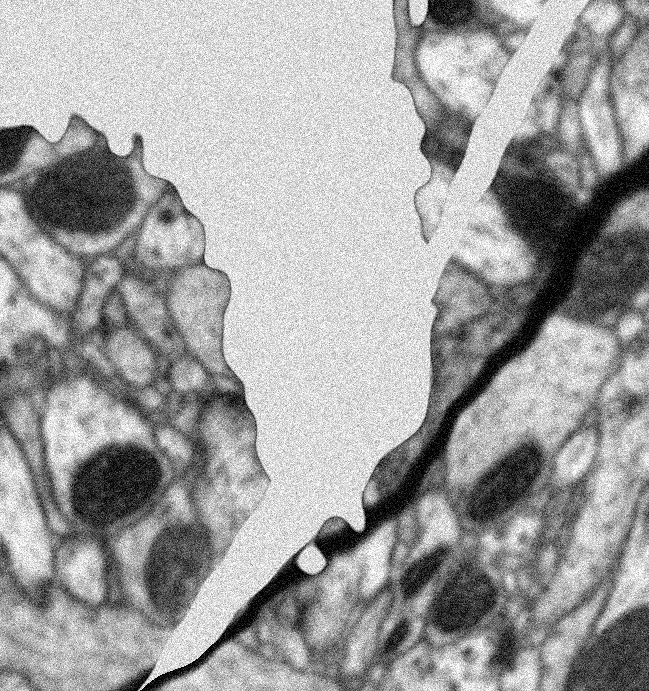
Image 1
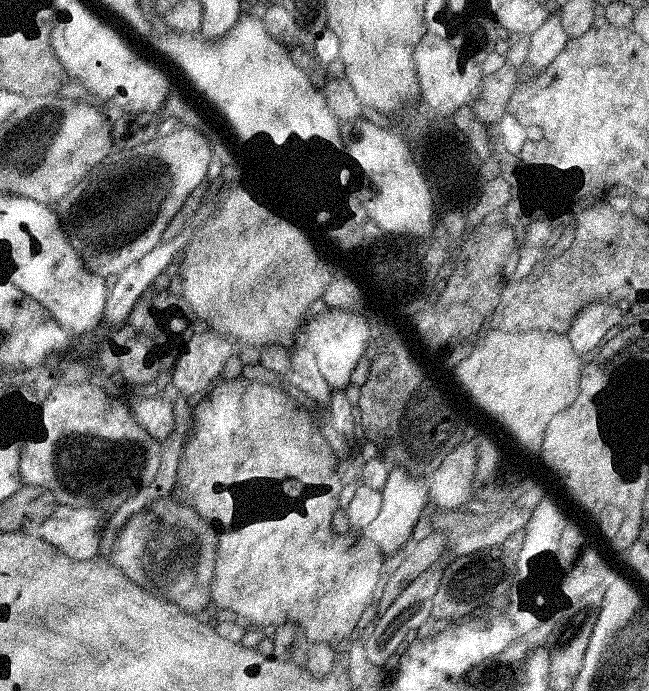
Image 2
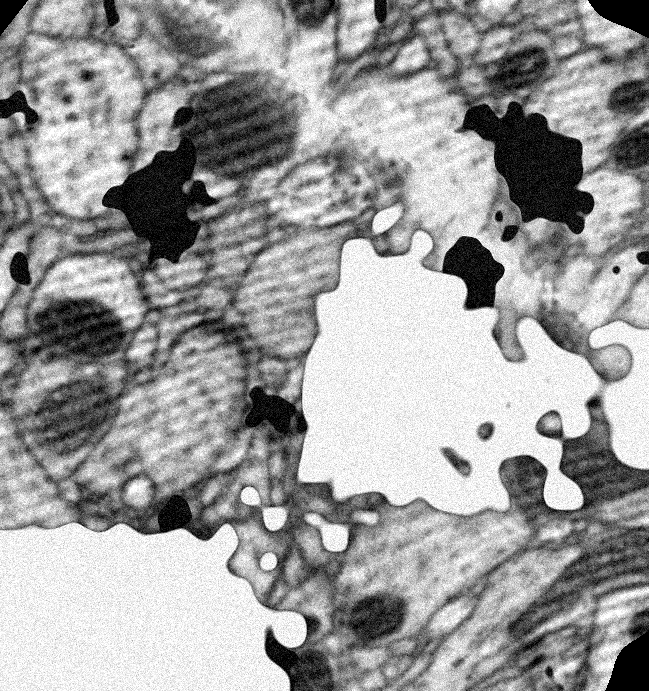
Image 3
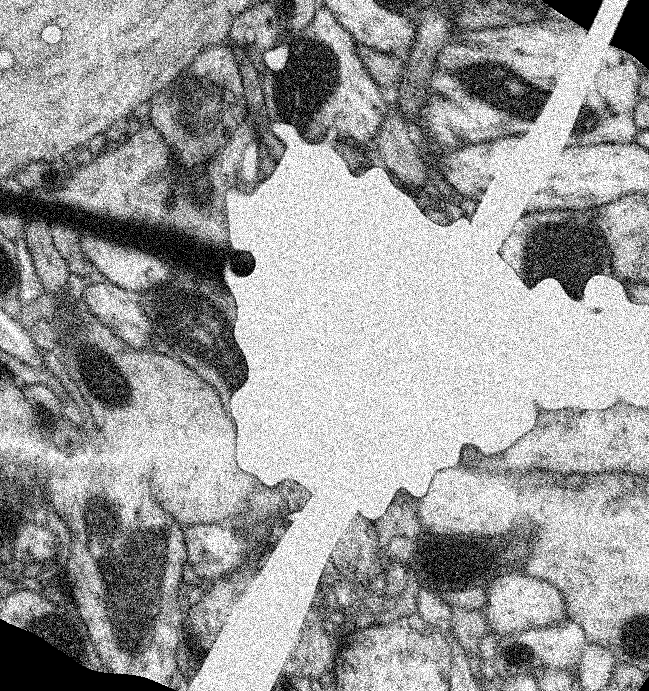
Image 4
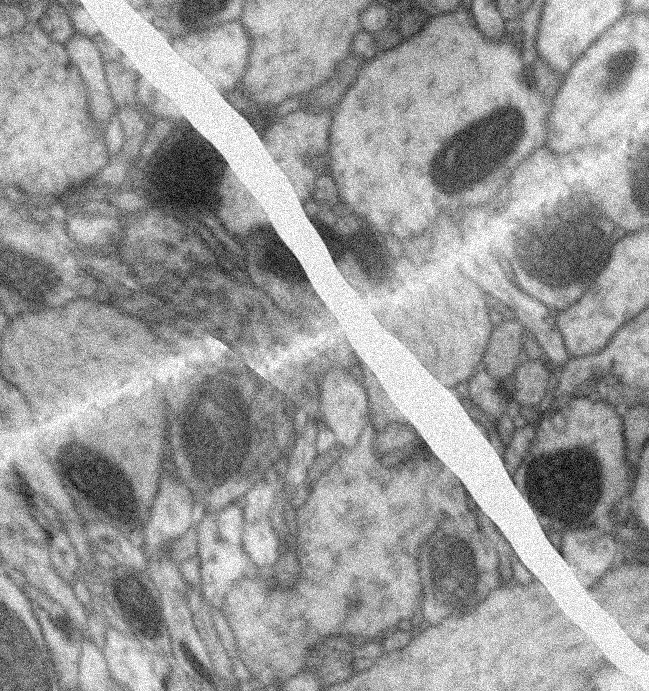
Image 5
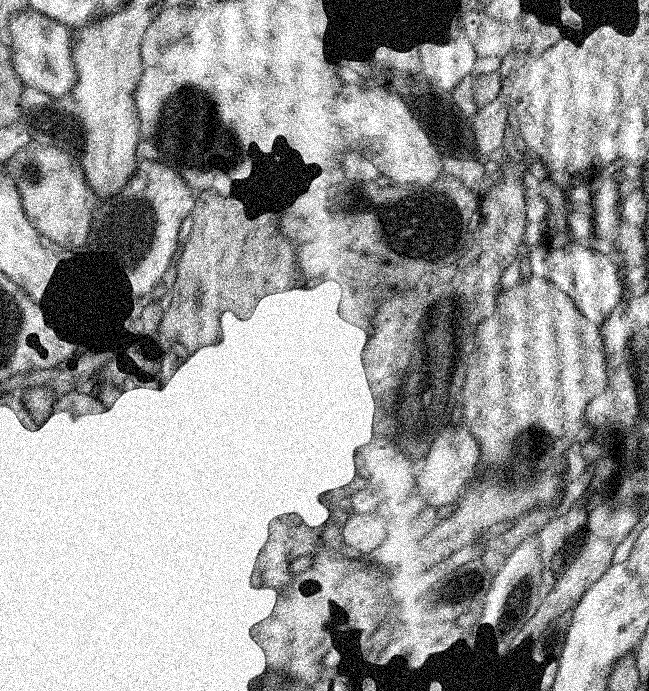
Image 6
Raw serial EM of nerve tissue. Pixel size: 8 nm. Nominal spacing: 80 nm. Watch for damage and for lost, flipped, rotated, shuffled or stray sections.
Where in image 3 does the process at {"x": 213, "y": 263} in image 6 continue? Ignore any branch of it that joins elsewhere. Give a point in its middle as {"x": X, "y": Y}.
{"x": 304, "y": 298}

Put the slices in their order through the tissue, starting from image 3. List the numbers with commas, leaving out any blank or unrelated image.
3, 1, 5, 2, 4, 6

